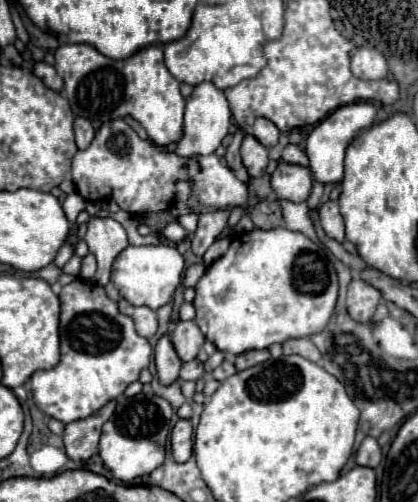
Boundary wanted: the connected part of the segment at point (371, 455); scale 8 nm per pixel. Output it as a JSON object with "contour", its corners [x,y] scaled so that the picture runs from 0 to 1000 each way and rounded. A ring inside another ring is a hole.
{"contour":[[[876,869],[852,900],[852,924],[861,928],[885,928],[885,932],[900,932],[909,924],[909,912],[914,912],[914,896],[900,880],[900,873],[890,869]]]}

